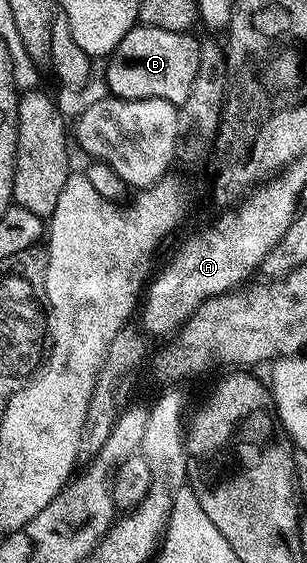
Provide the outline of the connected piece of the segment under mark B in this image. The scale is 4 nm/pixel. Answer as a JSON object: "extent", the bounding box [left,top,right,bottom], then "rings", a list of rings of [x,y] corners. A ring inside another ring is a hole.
{"extent":[104,24,200,108],"rings":[[[137,24],[132,27],[130,32],[126,32],[126,36],[122,36],[122,40],[118,44],[118,48],[113,50],[106,59],[108,67],[104,70],[104,78],[108,81],[107,93],[114,98],[125,98],[126,100],[166,100],[170,104],[174,104],[178,108],[186,100],[186,96],[190,96],[190,88],[194,88],[194,76],[198,73],[198,60],[200,59],[200,43],[199,37],[195,38],[195,33],[179,30],[178,32],[170,32],[166,28],[154,28],[153,26],[145,26]]]}

